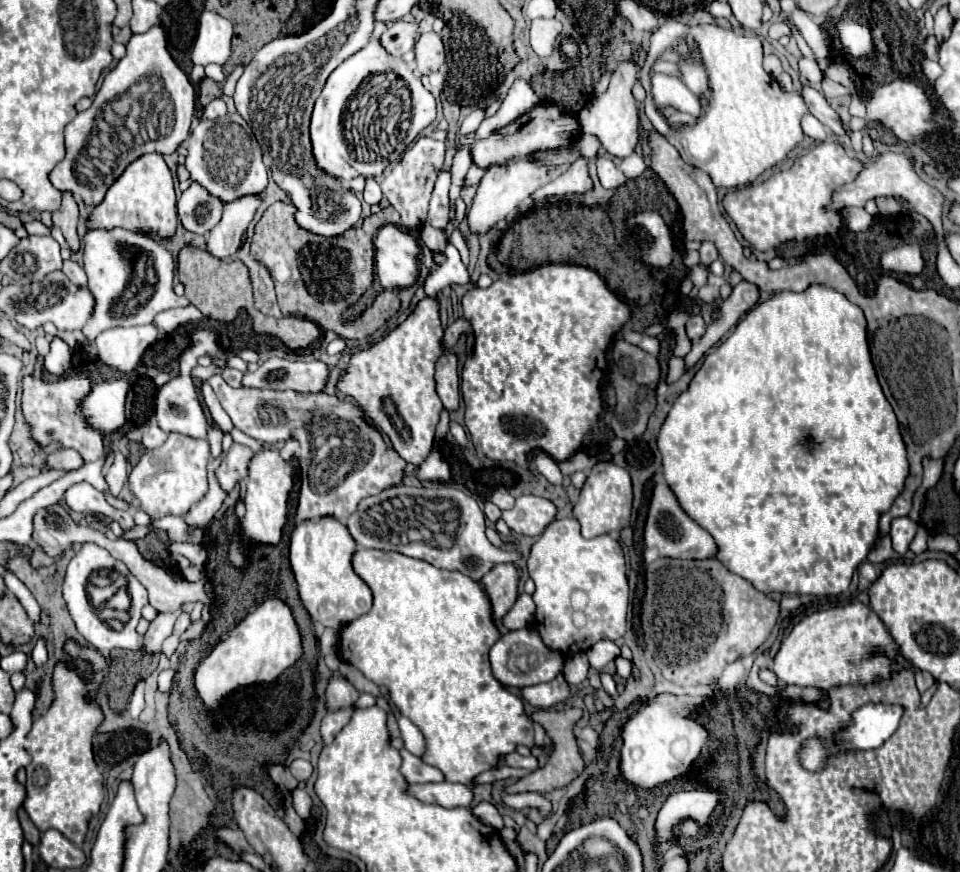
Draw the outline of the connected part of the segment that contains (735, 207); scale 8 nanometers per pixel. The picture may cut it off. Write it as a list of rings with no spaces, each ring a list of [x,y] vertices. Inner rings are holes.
[[[820,142],[806,156],[800,156],[790,170],[774,172],[762,184],[750,184],[738,188],[724,198],[724,208],[736,222],[742,236],[758,250],[770,250],[788,240],[806,240],[826,234],[836,234],[842,226],[838,210],[824,210],[832,192],[854,180],[862,170],[858,158],[850,158],[848,152],[836,142]]]

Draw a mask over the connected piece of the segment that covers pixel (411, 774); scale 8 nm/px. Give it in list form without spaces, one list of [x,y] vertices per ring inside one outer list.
[[[400,750],[400,756],[402,756],[400,772],[404,774],[404,778],[410,784],[426,784],[426,782],[442,782],[444,780],[444,776],[438,768],[428,766],[422,758],[410,754],[408,750]]]

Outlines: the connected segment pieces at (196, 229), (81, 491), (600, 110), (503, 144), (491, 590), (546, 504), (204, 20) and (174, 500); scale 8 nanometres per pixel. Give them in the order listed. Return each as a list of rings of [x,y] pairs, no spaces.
[[[190,182],[188,190],[178,198],[178,216],[186,230],[194,234],[208,234],[222,216],[222,200],[212,196],[198,182]]]
[[[80,482],[74,484],[66,490],[64,500],[68,504],[68,508],[76,514],[96,514],[96,516],[104,516],[110,520],[116,520],[124,530],[128,530],[130,526],[134,526],[132,514],[118,510],[110,504],[106,504],[106,498],[102,492],[98,492],[92,484],[88,482]]]
[[[622,64],[622,68],[618,68],[610,78],[608,92],[592,100],[586,108],[582,108],[584,132],[594,134],[604,146],[604,150],[614,158],[628,158],[638,144],[638,108],[632,96],[632,84],[636,72],[638,68],[634,68],[634,64]]]
[[[536,106],[532,112],[528,112],[526,116],[518,118],[516,122],[512,122],[510,126],[506,126],[504,130],[492,134],[490,138],[478,142],[472,150],[472,160],[480,166],[480,168],[490,168],[494,164],[506,162],[510,158],[520,158],[526,156],[534,150],[540,148],[556,148],[556,146],[566,146],[568,144],[568,134],[576,130],[574,120],[570,120],[570,116],[558,108],[558,106]]]
[[[496,564],[484,578],[482,588],[490,600],[492,620],[500,620],[518,596],[518,570],[514,564]]]
[[[520,496],[512,510],[502,512],[502,520],[510,526],[512,532],[524,536],[538,536],[550,520],[556,516],[556,504],[542,496]]]
[[[204,10],[199,18],[196,42],[192,46],[194,64],[224,64],[232,53],[233,24],[218,14]]]
[[[170,432],[168,440],[148,450],[140,462],[130,472],[130,490],[140,500],[142,510],[152,518],[162,518],[166,514],[182,516],[208,492],[206,480],[206,464],[210,460],[208,442],[202,438],[184,436],[178,432]]]

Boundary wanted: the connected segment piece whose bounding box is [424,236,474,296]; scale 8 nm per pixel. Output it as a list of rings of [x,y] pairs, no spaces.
[[[448,236],[448,244],[446,244],[444,252],[446,252],[446,262],[442,266],[438,266],[434,270],[434,274],[430,274],[424,282],[426,296],[436,294],[438,290],[442,290],[450,284],[474,284],[468,270],[466,270],[466,266],[460,260],[456,260],[456,258],[460,258],[460,254],[458,254],[456,246],[452,244],[450,236]]]

